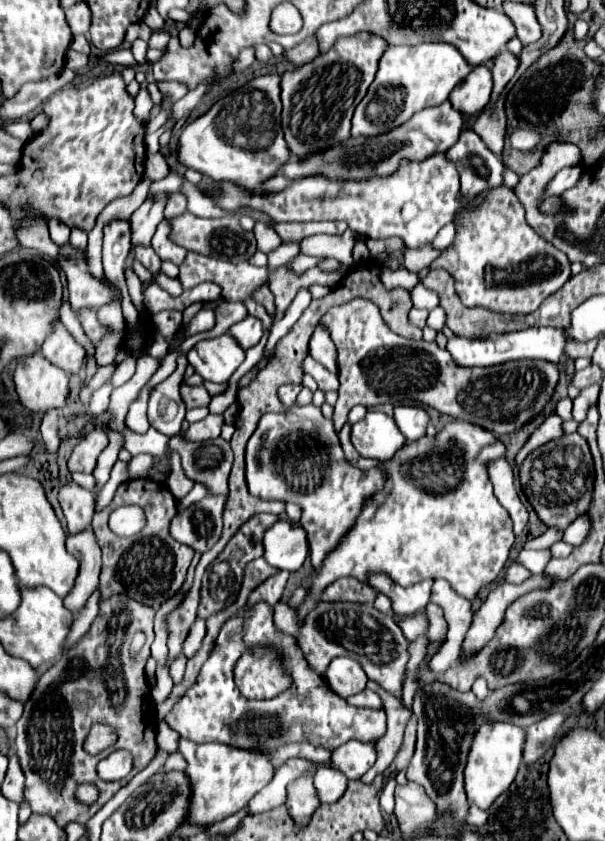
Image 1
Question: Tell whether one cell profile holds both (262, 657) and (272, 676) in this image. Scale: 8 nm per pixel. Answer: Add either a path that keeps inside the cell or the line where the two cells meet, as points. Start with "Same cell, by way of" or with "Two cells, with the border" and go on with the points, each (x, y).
Same cell, by way of (263, 669)

